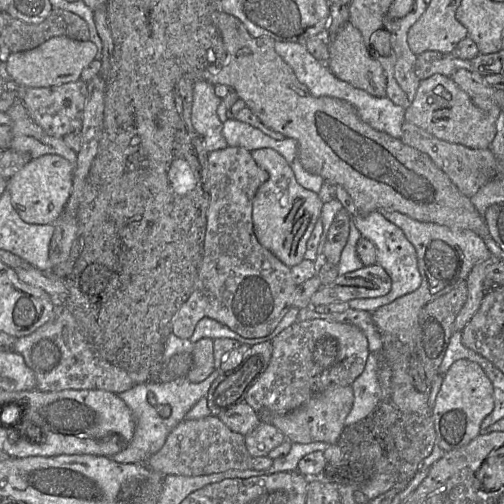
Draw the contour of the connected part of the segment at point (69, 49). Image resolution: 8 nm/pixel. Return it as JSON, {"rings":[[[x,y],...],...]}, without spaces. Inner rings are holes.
{"rings":[[[65,36],[53,37],[29,51],[10,53],[6,71],[16,88],[48,87],[78,81],[82,71],[95,60],[97,47],[92,41],[78,41]]]}

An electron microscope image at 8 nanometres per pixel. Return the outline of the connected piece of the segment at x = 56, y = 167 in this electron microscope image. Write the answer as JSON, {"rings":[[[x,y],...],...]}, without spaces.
{"rings":[[[47,154],[30,160],[8,181],[11,204],[22,221],[28,224],[54,224],[64,211],[72,189],[74,166],[65,158]]]}

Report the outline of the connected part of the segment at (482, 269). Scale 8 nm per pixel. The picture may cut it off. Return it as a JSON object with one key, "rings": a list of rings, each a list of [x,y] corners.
{"rings":[[[492,256],[488,260],[476,264],[470,271],[466,279],[468,292],[467,300],[453,323],[453,332],[462,332],[479,309],[485,296],[483,282],[485,279],[486,270],[488,266],[495,261],[496,259]]]}

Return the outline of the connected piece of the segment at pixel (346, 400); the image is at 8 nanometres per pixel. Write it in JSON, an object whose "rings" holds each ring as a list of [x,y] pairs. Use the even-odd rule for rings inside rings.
{"rings":[[[331,386],[313,396],[303,406],[285,414],[262,414],[263,422],[274,425],[291,443],[308,444],[324,442],[336,444],[343,429],[345,419],[354,402],[354,391],[351,386]]]}

